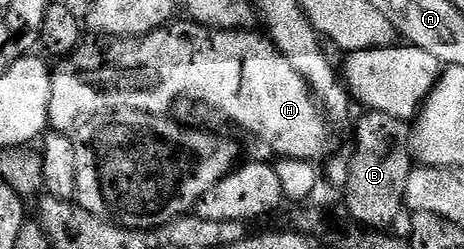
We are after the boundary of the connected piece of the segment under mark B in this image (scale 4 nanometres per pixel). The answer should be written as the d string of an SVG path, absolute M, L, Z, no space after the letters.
M373 111L361 115L363 117L354 129L355 149L350 157L348 183L344 186L345 212L359 225L367 225L369 229L386 229L404 213L404 187L408 187L408 175L412 168L412 129L407 122L392 115Z

